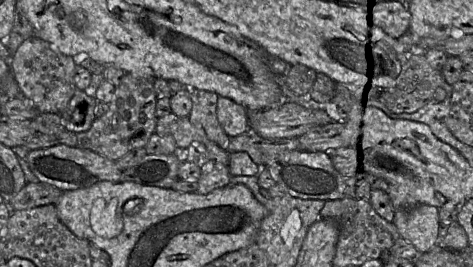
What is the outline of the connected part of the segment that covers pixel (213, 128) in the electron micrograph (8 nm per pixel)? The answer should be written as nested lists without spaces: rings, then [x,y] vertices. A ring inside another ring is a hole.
[[[190,89],[190,96],[192,109],[188,115],[189,120],[194,125],[203,128],[208,139],[225,150],[229,136],[224,132],[217,119],[219,95],[202,89]]]

